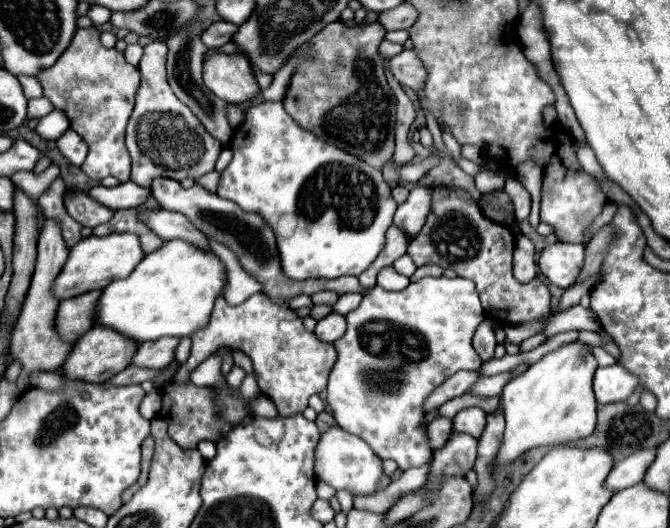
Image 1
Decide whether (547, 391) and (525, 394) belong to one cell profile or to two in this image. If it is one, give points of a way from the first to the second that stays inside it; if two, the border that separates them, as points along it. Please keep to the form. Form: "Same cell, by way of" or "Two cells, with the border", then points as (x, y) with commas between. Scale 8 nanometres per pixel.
Same cell, by way of (536, 393)

